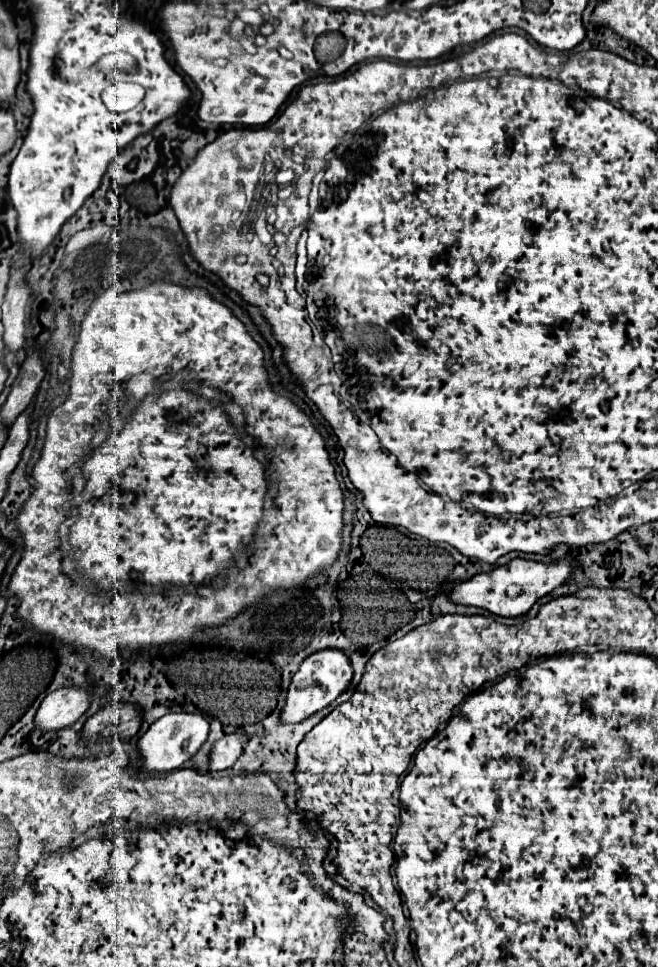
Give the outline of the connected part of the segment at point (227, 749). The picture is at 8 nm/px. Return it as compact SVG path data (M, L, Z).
M231 734L231 736L225 736L219 742L215 742L215 746L211 748L211 754L209 754L209 772L219 772L225 768L231 768L235 764L235 760L241 756L245 740L247 738L241 734Z

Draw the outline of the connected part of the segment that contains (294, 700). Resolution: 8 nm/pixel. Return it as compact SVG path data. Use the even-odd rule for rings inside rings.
M321 650L311 654L301 668L297 670L297 674L291 680L289 686L289 696L285 700L285 708L281 710L281 724L297 724L307 720L309 716L313 716L315 712L323 710L325 706L329 706L351 682L353 670L349 666L349 658L341 652L341 650Z

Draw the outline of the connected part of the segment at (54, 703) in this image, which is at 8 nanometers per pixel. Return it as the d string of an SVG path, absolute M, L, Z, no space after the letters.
M59 688L47 694L37 708L37 728L57 732L71 726L89 708L89 694L83 688Z

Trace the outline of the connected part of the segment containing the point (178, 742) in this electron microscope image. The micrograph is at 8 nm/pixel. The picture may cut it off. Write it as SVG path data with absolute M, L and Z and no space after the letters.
M167 714L153 722L149 730L137 740L141 770L147 774L165 774L181 768L205 742L209 734L209 722L199 714Z

